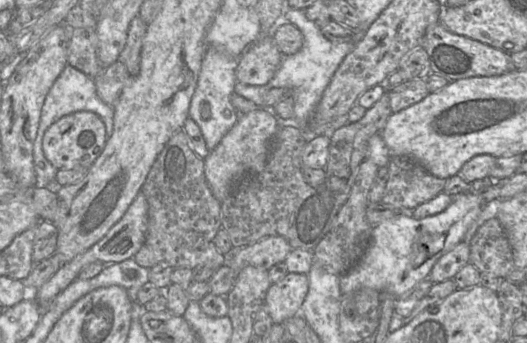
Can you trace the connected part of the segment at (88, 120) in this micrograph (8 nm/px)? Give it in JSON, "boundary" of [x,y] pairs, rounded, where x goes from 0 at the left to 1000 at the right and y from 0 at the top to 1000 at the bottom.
{"boundary":[[[150,324],[114,344],[87,379],[82,440],[87,464],[108,496],[139,490],[144,481],[175,484],[194,446],[201,411],[194,347],[176,327]]]}

